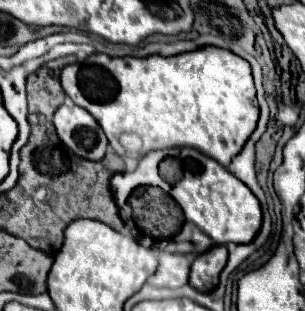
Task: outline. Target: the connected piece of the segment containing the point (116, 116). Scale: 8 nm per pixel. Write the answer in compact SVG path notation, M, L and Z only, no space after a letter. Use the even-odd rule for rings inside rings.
M200 48L170 58L110 58L106 54L92 54L82 64L66 66L60 80L64 92L96 118L114 152L134 160L140 160L152 150L190 146L218 160L222 166L228 166L244 148L260 116L250 64L238 54L222 48Z

